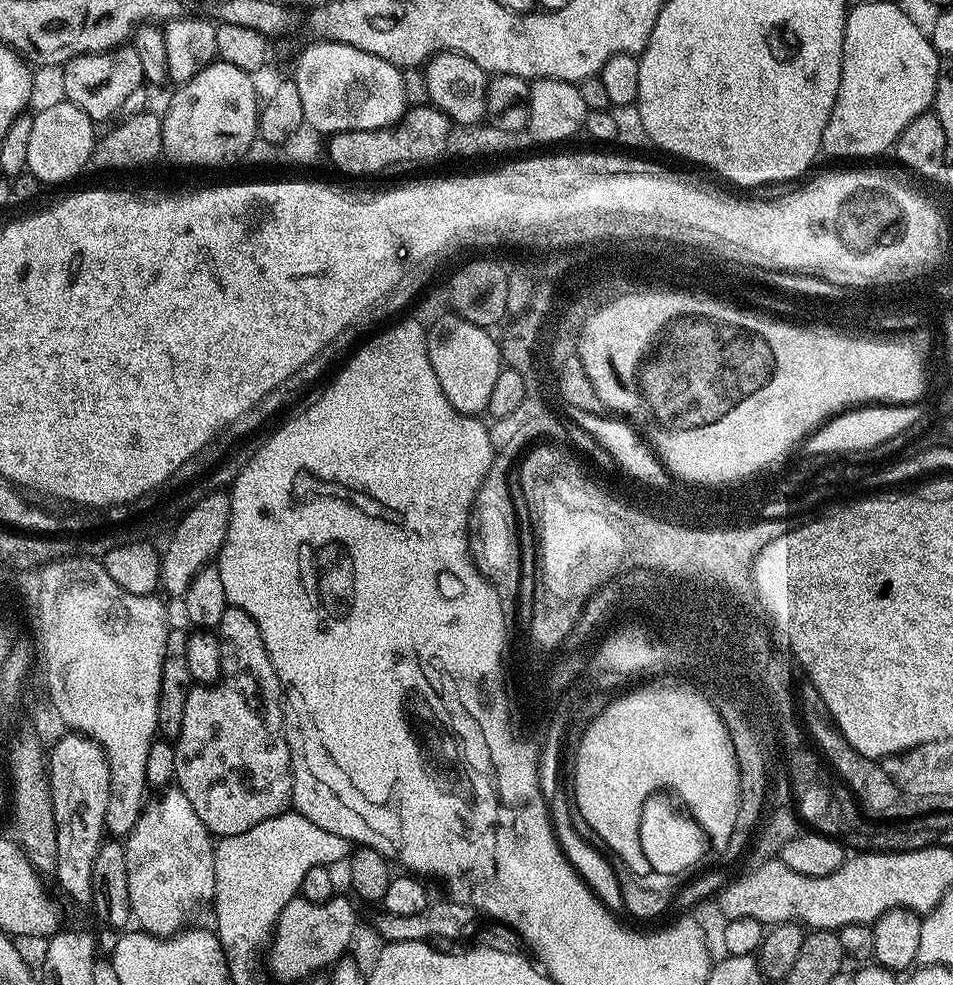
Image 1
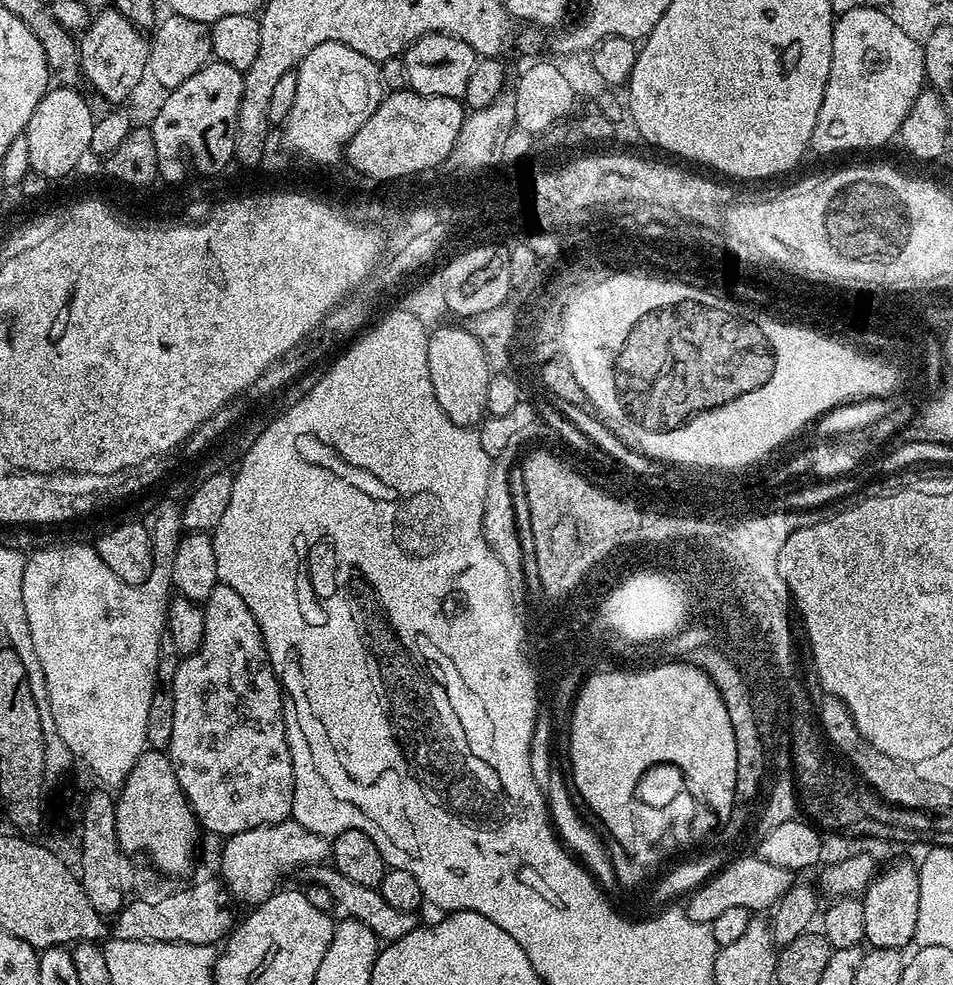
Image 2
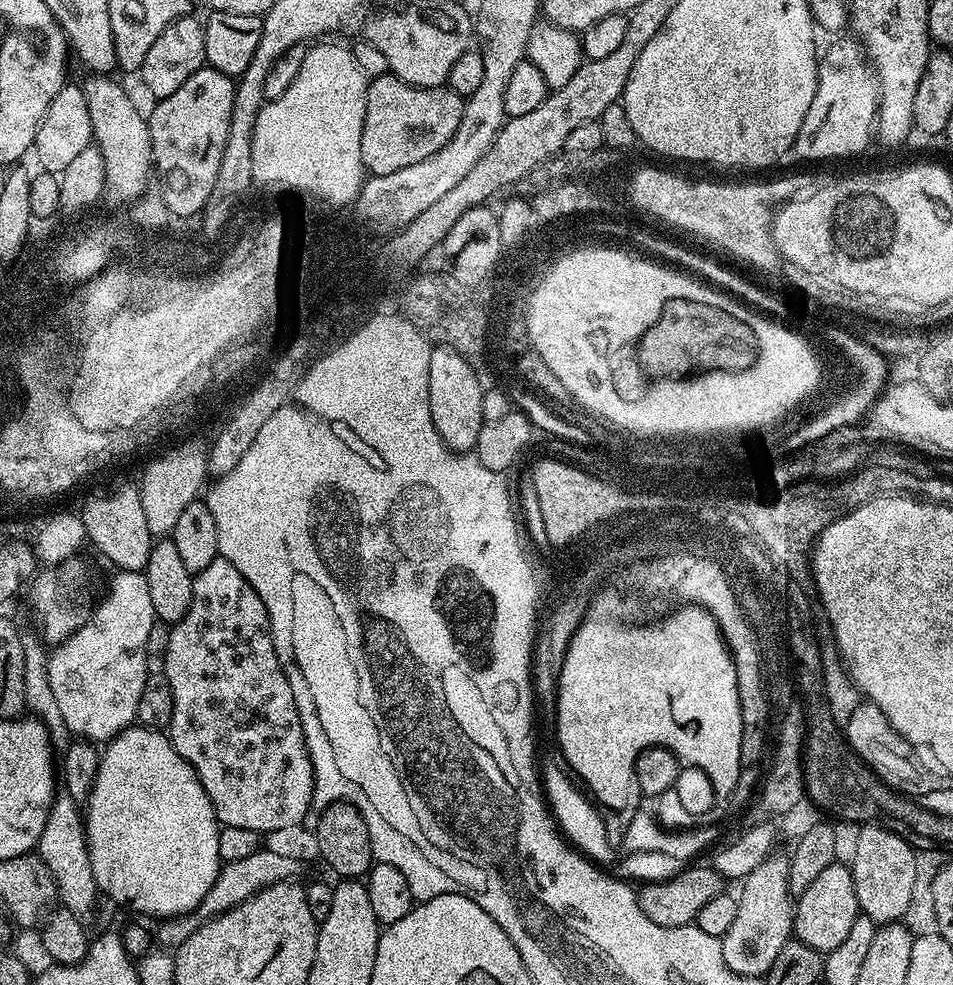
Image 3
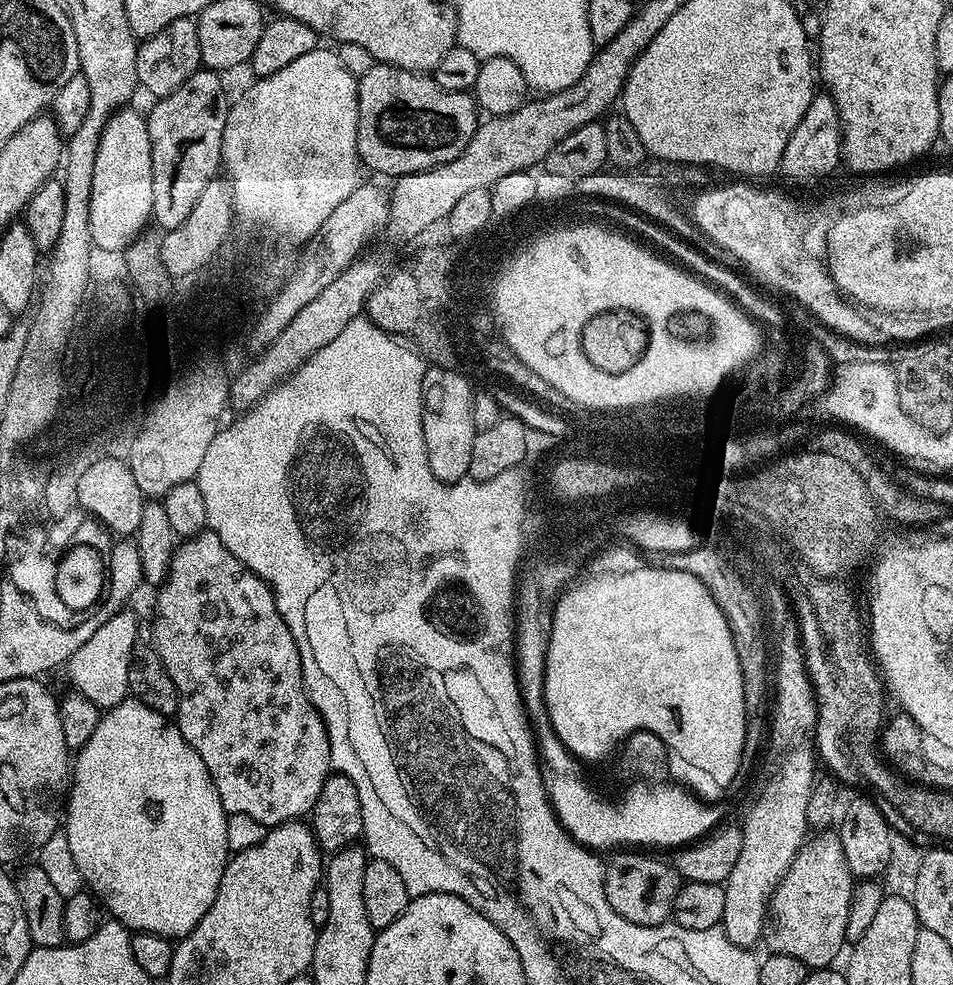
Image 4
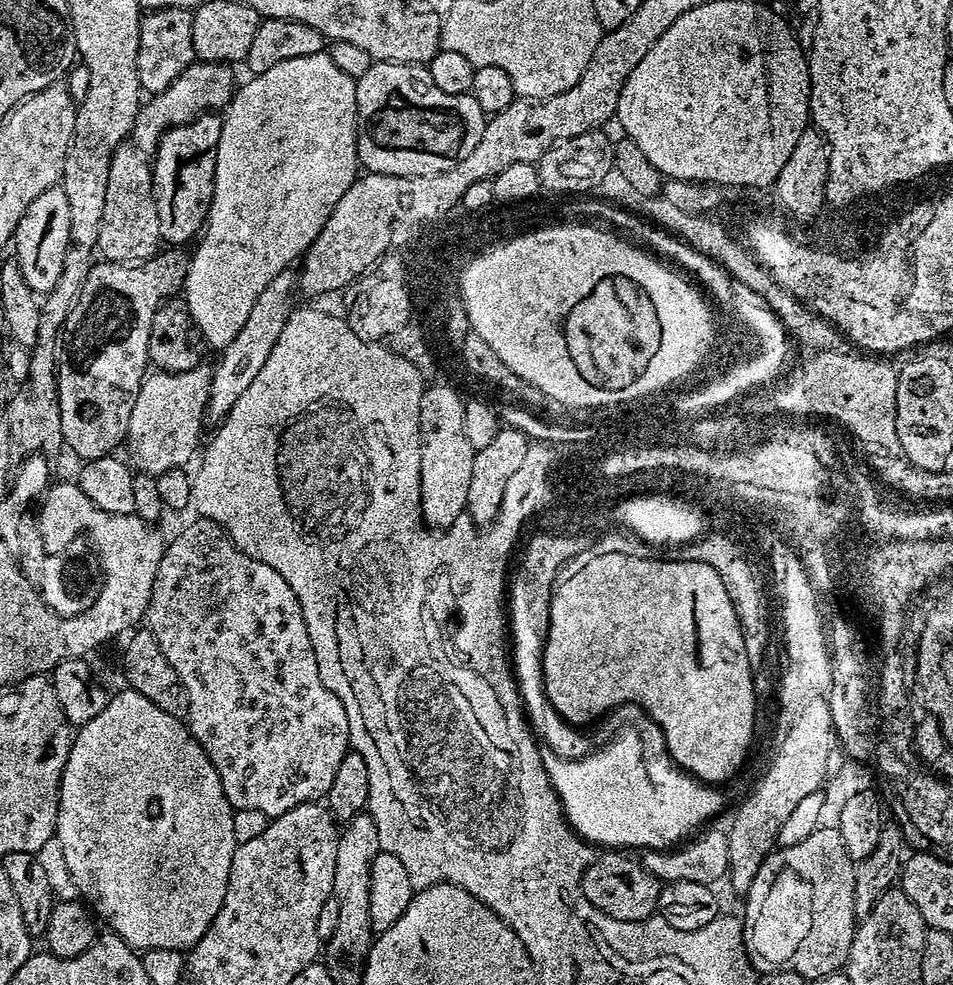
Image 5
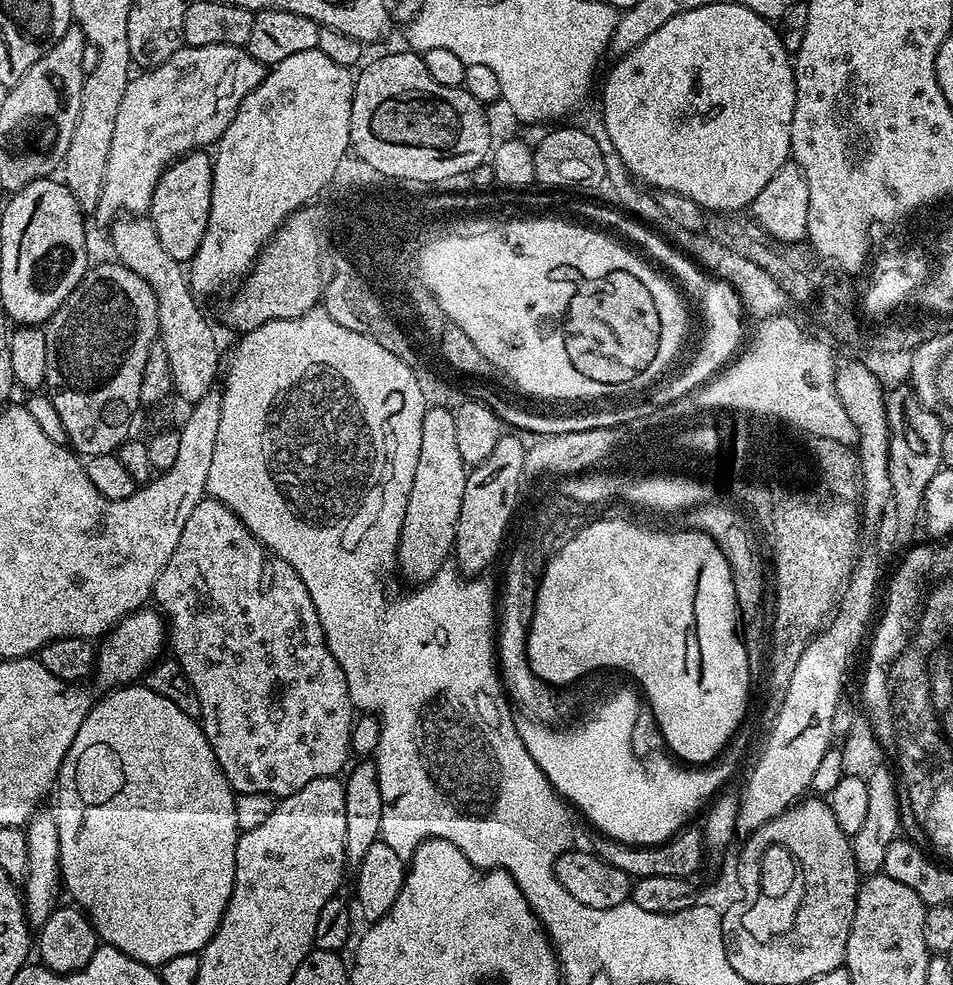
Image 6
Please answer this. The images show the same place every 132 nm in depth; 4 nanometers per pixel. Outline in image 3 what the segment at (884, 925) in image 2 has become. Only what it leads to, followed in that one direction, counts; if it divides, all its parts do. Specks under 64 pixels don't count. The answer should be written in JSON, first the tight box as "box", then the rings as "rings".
{"box":[850,822,918,926],"rings":[[[868,822],[861,828],[864,829],[856,836],[850,859],[854,894],[860,903],[860,912],[877,926],[903,921],[908,908],[912,906],[912,892],[918,875],[916,852],[903,840],[905,837],[891,827]]]}

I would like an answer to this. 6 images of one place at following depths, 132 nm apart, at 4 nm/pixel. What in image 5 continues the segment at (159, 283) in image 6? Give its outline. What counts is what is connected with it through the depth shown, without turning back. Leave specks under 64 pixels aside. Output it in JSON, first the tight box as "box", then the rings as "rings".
{"box":[98,142,162,264],"rings":[[[125,142],[114,150],[114,158],[110,162],[110,182],[106,184],[106,207],[102,210],[102,230],[98,230],[98,252],[105,261],[117,264],[135,264],[137,262],[147,262],[161,251],[162,241],[160,238],[160,227],[158,226],[158,210],[156,209],[156,194],[152,187],[152,164],[147,153],[144,153],[139,146],[131,142]]]}

